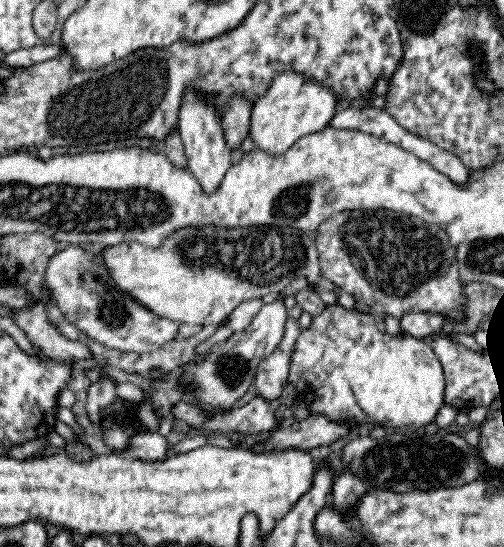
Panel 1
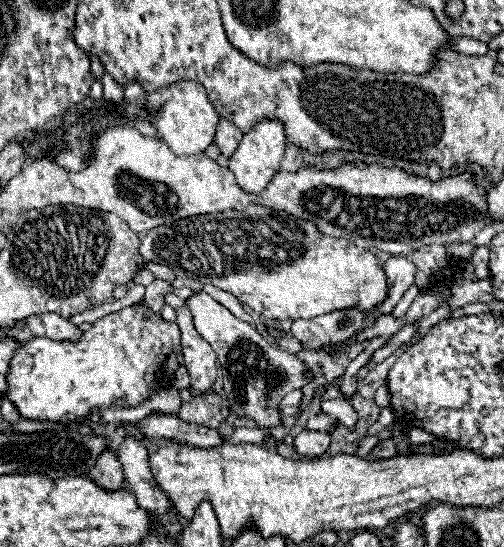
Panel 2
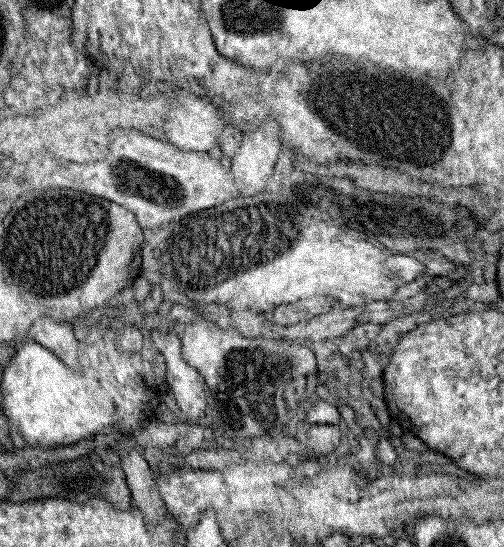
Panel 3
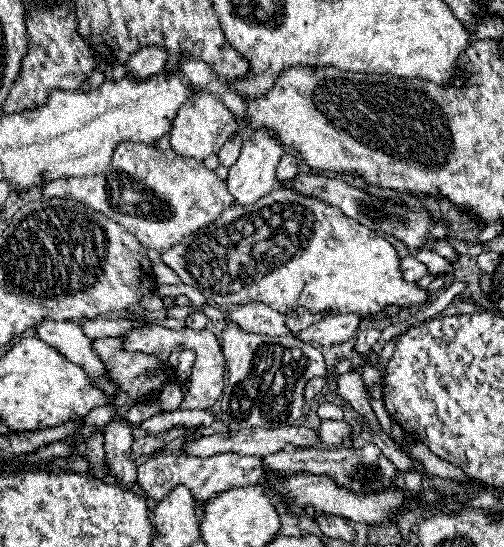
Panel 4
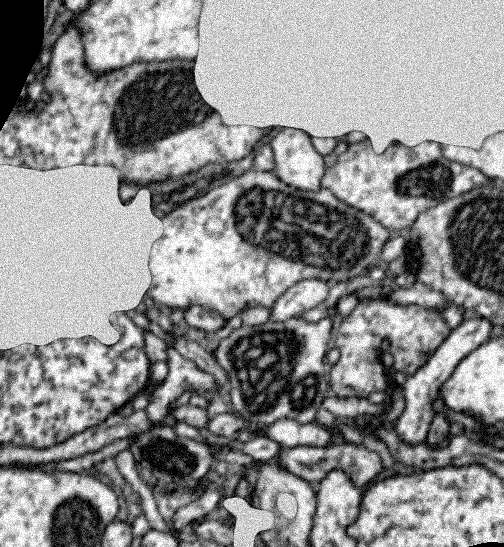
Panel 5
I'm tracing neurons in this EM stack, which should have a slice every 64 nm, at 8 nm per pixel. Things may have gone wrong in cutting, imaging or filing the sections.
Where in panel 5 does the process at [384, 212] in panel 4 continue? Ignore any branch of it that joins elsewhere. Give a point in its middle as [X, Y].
[199, 186]

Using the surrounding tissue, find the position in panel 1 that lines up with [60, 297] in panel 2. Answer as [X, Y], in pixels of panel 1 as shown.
[401, 300]

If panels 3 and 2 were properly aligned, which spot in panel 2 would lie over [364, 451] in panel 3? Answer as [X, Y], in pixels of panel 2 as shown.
[363, 450]

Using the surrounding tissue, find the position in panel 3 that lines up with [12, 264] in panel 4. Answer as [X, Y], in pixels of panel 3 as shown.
[11, 258]

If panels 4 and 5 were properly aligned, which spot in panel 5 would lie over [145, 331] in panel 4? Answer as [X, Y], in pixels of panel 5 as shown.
[415, 310]

